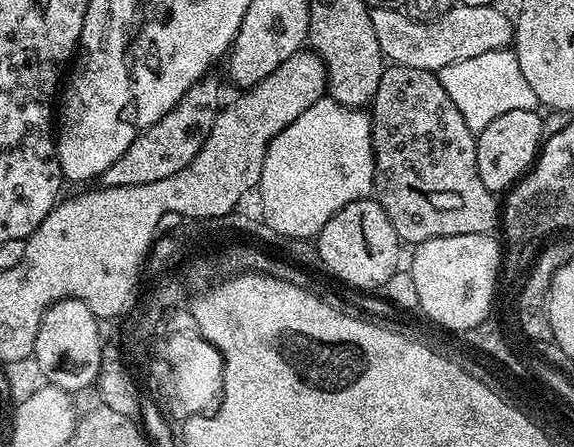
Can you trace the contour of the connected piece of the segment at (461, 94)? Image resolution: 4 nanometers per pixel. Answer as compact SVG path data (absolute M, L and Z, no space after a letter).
M510 49L482 53L480 57L457 61L437 72L437 77L472 129L486 127L488 121L509 113L511 109L533 111L539 106L536 93L532 93L532 85L528 85L528 81L524 81L524 73L520 73L520 61Z

